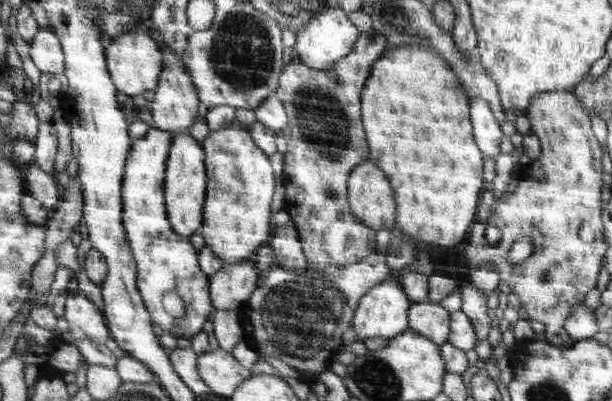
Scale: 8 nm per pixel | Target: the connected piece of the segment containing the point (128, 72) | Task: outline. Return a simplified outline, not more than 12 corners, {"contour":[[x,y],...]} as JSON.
{"contour":[[145,22],[112,38],[106,64],[118,91],[155,90],[163,63]]}

